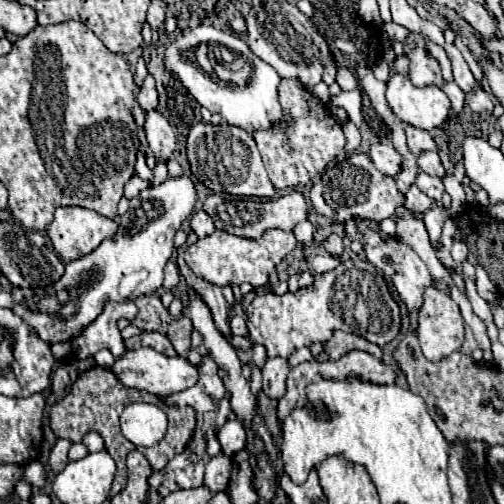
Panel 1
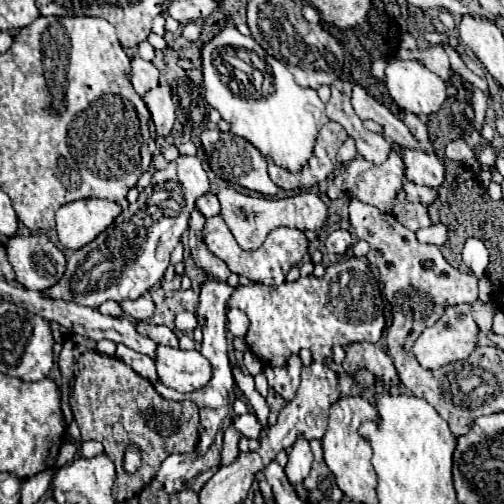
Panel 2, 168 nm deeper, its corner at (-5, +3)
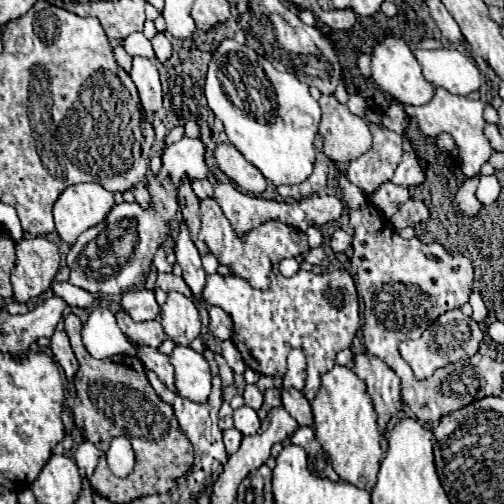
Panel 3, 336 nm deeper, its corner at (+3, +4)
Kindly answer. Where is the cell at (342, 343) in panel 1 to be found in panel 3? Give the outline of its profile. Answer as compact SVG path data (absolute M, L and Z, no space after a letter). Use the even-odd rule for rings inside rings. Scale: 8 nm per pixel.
M366 352L354 356L352 372L366 384L366 392L378 414L378 428L384 432L388 420L398 412L402 402L400 378L380 358Z

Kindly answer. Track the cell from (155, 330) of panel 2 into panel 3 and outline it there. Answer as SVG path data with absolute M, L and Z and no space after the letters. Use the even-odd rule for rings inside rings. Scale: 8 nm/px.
M118 312L118 314L116 314L116 320L118 320L120 330L126 334L126 338L128 338L132 344L134 344L134 342L142 342L142 344L148 344L148 346L158 348L158 346L166 340L164 328L160 326L158 320L134 322L126 312Z

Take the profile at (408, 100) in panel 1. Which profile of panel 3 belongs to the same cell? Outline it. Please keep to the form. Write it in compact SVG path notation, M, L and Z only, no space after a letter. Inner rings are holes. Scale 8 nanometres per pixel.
M386 36L372 54L372 78L374 82L388 92L392 98L400 100L406 106L424 106L432 100L434 96L434 88L432 84L428 84L420 72L420 64L414 58L414 54L410 52L408 44L402 38L396 36Z

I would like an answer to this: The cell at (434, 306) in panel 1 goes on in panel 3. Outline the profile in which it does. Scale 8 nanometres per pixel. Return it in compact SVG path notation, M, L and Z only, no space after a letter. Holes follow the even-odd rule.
M456 308L456 310L442 314L436 322L432 322L420 338L404 340L400 344L400 354L410 364L410 368L414 370L414 376L418 380L424 380L424 378L432 376L432 372L436 368L448 366L448 364L464 358L464 356L474 356L478 352L478 346L480 346L483 338L484 333L480 330L480 326L472 318L464 316L460 308Z

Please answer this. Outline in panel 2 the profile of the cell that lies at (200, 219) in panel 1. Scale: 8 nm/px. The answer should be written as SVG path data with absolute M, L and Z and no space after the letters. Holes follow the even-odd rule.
M210 191L198 197L196 207L202 211L202 215L204 215L206 219L208 219L208 217L214 217L214 215L218 215L218 213L220 213L218 197L216 197L216 193L210 193Z

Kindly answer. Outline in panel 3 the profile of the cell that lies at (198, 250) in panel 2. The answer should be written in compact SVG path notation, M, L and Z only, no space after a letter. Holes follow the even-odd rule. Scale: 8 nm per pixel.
M184 180L184 184L180 186L178 196L180 196L180 212L182 212L182 218L184 218L186 226L188 226L188 232L190 232L190 238L192 238L194 246L198 248L198 252L202 256L210 254L208 246L202 240L198 240L198 230L200 230L200 200L192 192L188 180Z

